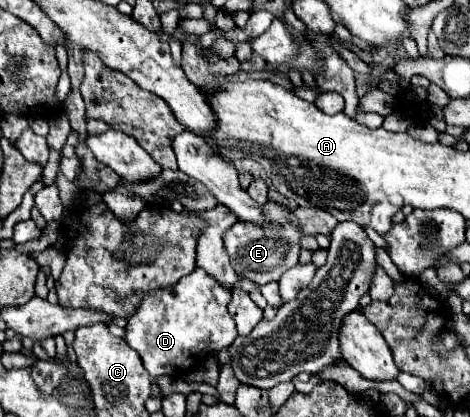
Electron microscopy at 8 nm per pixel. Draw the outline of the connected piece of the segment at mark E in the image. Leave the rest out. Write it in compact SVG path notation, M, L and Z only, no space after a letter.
M267 201L265 203L265 217L271 219L271 221L277 221L281 225L281 231L269 231L267 227L257 227L253 223L235 223L225 235L225 249L231 257L231 263L233 263L233 269L239 273L239 275L245 275L249 277L251 281L259 283L259 285L265 285L269 281L277 281L289 267L293 267L299 259L297 255L297 243L299 243L299 235L297 235L297 229L285 219L283 215L283 207L279 207L279 203L273 203L273 201Z

